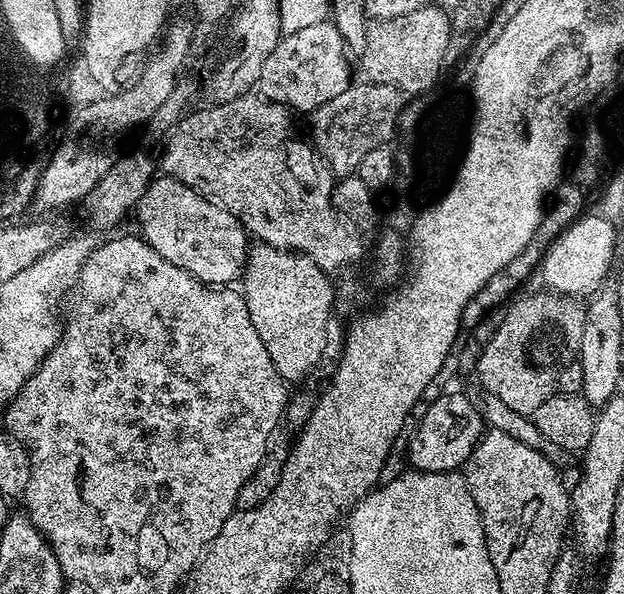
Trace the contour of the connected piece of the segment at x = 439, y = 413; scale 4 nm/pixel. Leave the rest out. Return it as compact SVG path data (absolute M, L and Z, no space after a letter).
M444 393L420 417L420 426L408 445L411 468L425 473L459 470L485 432L486 424L484 425L483 419L480 418L475 403L466 394Z

